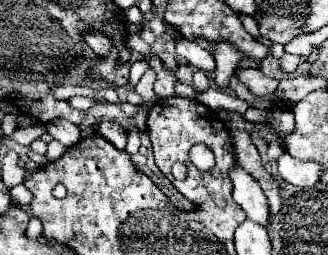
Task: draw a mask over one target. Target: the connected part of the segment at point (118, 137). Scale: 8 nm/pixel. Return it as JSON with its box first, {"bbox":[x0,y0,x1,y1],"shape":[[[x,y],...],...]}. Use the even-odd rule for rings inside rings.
{"bbox":[98,122,126,150],"shape":[[[102,122],[98,126],[98,134],[104,140],[108,140],[114,148],[124,150],[124,146],[126,146],[126,130],[122,126],[118,126],[116,122]]]}

